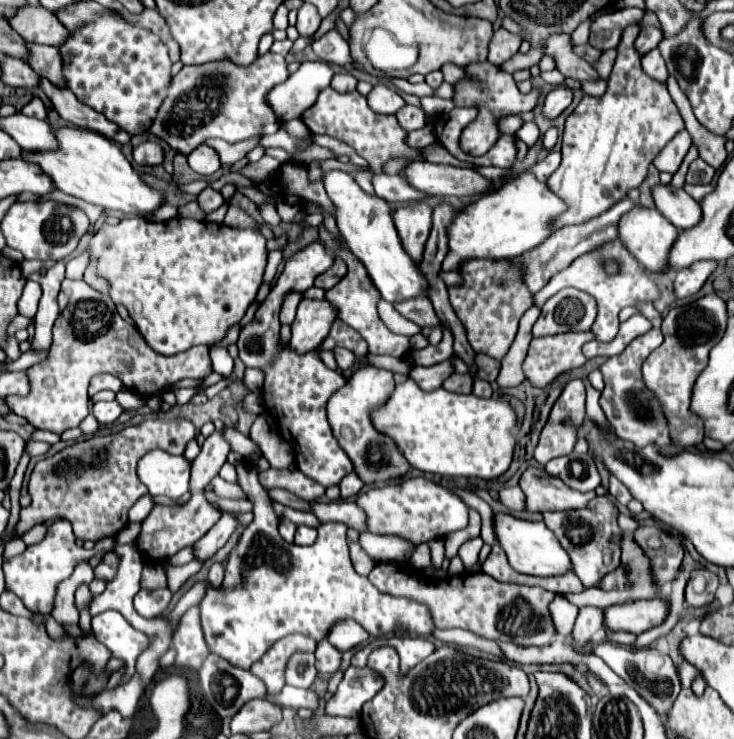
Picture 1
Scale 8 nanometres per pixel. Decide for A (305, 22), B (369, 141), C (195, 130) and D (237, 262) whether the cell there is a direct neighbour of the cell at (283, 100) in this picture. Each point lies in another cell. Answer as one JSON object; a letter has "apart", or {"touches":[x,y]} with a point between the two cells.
{"A":"apart","B":{"touches":[313,101]},"C":{"touches":[268,102]},"D":"apart"}

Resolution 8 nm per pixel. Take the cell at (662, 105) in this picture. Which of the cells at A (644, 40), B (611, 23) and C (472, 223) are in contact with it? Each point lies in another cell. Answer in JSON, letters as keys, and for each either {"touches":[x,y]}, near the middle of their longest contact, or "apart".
{"A":{"touches":[634,42]},"B":{"touches":[624,30]},"C":{"touches":[560,199]}}

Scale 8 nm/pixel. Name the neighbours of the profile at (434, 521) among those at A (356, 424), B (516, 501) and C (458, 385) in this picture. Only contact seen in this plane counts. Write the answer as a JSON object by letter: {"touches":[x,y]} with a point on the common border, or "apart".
{"A":{"touches":[380,484]},"B":"apart","C":"apart"}

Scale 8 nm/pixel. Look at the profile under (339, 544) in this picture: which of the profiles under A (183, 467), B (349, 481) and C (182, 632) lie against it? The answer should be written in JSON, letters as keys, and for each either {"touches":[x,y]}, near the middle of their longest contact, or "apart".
{"A":"apart","B":"apart","C":{"touches":[202,629]}}

